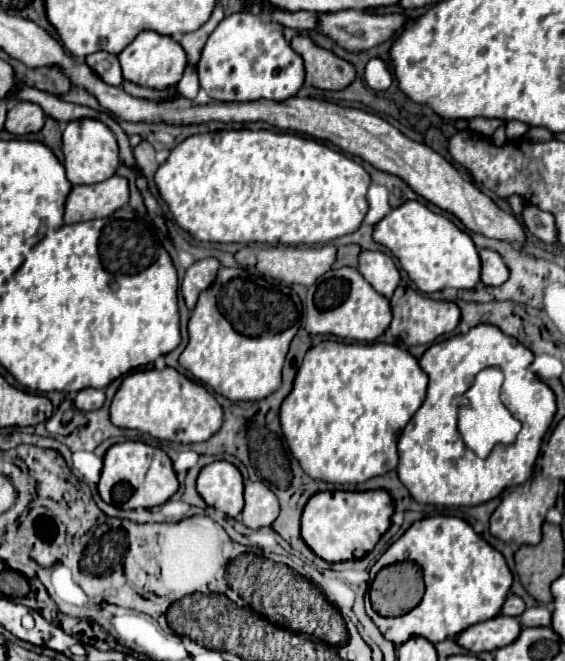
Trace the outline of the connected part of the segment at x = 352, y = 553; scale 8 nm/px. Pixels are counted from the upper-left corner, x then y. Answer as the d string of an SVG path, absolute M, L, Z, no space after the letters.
M383 489L377 491L325 491L313 495L301 519L301 535L309 549L329 561L341 563L349 559L363 559L381 539L381 535L391 525L391 515L395 511L395 503L391 495Z

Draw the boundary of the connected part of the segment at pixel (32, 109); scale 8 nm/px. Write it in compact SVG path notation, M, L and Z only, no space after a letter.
M15 101L9 107L5 129L13 135L27 135L27 133L39 131L43 123L45 123L45 113L37 103Z

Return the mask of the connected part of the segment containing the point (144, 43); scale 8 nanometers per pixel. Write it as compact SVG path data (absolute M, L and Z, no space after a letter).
M155 31L139 33L135 37L135 41L119 53L119 61L121 61L123 77L127 81L141 85L141 87L149 87L149 89L159 89L159 91L173 87L181 79L185 65L187 65L187 57L185 57L183 47L173 37L159 35Z

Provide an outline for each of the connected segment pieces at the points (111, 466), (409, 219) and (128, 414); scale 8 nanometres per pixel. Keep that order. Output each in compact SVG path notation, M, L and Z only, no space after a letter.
M125 441L113 445L105 453L105 465L99 481L99 495L105 503L119 509L137 509L137 507L155 507L163 505L179 489L177 475L173 471L171 459L157 447Z
M407 201L401 207L393 209L385 219L381 219L375 225L375 233L373 239L377 243L389 250L389 252L399 261L401 269L407 271L409 279L425 293L433 293L433 291L441 291L447 287L453 289L471 289L477 287L477 283L481 281L481 261L479 261L479 253L475 243L471 241L471 237L457 229L449 219L445 219L443 215L437 215L433 211L429 211L423 203L419 201Z
M147 369L125 377L111 403L111 423L123 429L149 433L155 439L201 443L215 435L223 425L223 409L203 385L187 379L177 369Z

